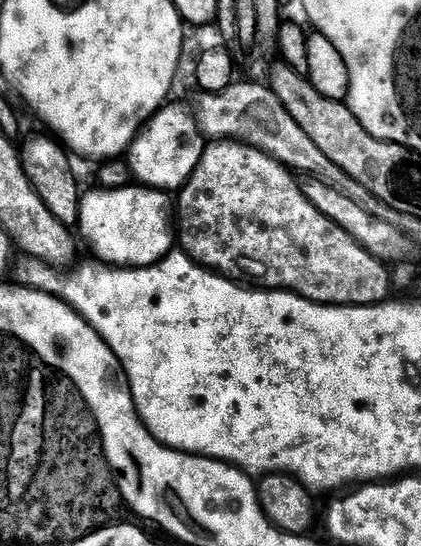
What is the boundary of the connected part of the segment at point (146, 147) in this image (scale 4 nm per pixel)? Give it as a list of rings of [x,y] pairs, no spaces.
[[[170,102],[146,122],[143,130],[133,140],[127,152],[127,160],[133,166],[134,175],[142,184],[154,189],[179,189],[189,179],[203,150],[203,132],[198,126],[196,114],[179,104]]]

